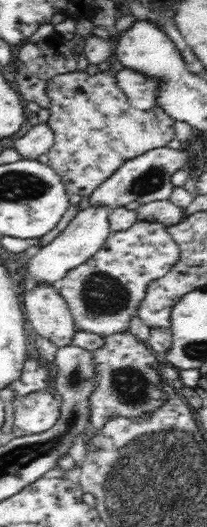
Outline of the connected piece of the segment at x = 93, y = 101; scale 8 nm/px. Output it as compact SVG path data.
M115 68L90 75L85 71L54 75L45 83L45 93L50 100L47 125L54 133L54 144L47 152L48 164L62 178L68 194L90 195L104 182L123 162L134 158L154 147L166 146L174 136L174 122L165 110L154 106L150 110L134 108L122 90L115 85L113 74Z

